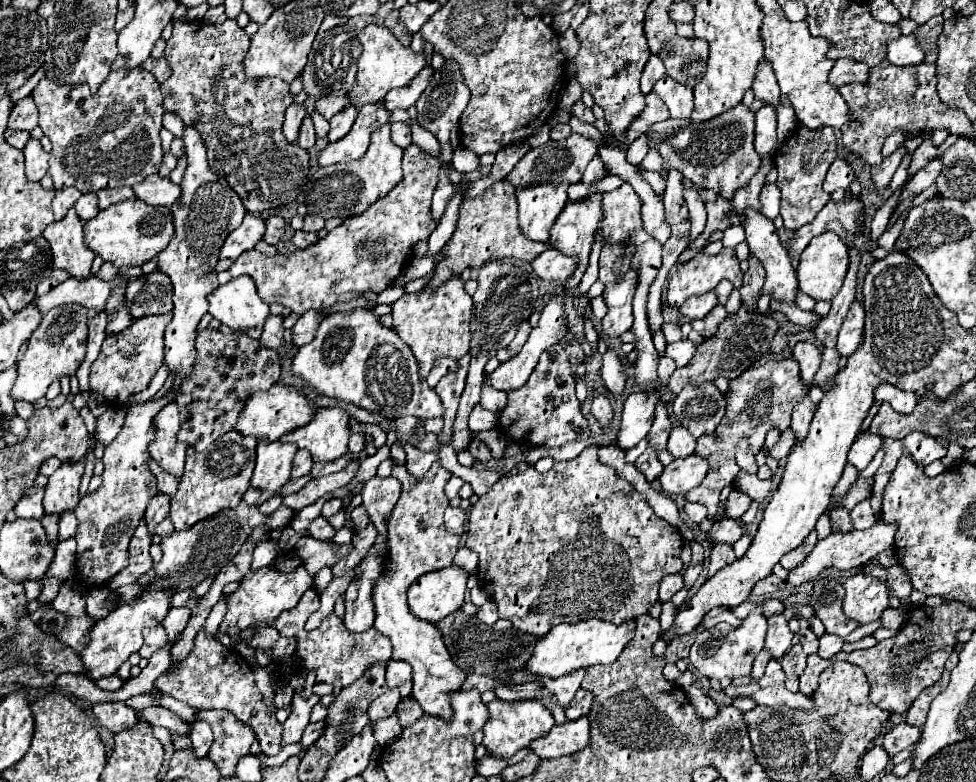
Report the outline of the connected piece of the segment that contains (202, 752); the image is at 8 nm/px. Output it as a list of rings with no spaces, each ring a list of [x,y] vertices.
[[[194,723],[192,731],[190,731],[190,739],[194,745],[194,755],[198,759],[206,757],[210,745],[212,745],[212,729],[208,723]]]

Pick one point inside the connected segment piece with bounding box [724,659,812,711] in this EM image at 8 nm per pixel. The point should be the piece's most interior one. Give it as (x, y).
(770, 691)

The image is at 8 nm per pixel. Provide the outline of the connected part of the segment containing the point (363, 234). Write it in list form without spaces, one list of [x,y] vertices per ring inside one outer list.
[[[410,145],[404,151],[402,169],[404,177],[394,191],[370,205],[364,213],[344,219],[340,227],[330,231],[314,247],[300,249],[290,257],[268,257],[256,249],[250,249],[234,261],[234,265],[228,269],[230,275],[250,275],[258,285],[260,297],[268,305],[280,303],[292,309],[296,315],[356,299],[366,291],[382,293],[406,267],[412,247],[418,241],[426,241],[438,225],[430,215],[432,193],[438,185],[440,171],[438,157],[424,153],[416,145]]]

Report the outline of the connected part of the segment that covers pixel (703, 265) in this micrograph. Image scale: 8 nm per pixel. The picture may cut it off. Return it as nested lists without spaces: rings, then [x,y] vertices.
[[[722,247],[714,257],[698,253],[694,259],[680,265],[680,269],[670,277],[666,291],[668,305],[678,307],[692,295],[714,291],[722,279],[728,279],[736,289],[742,287],[742,271],[736,251]]]

